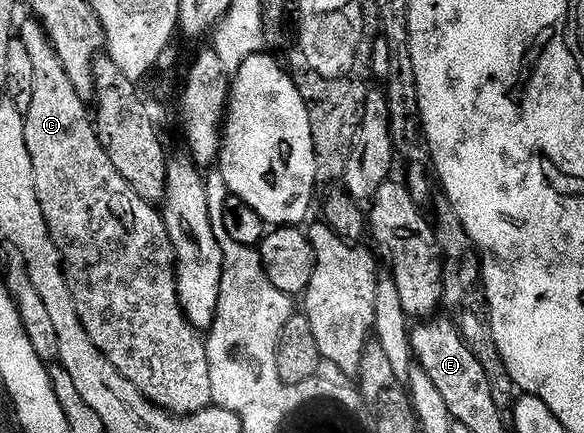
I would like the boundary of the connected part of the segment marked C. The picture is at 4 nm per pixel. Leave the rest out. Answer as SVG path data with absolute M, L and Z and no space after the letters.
M28 21L22 26L20 23L19 26L20 40L27 47L27 57L31 59L31 65L35 67L35 92L31 96L31 108L24 115L27 152L31 152L31 168L35 168L35 192L39 192L39 204L43 208L43 216L49 225L49 235L61 253L61 264L65 272L65 280L69 285L69 292L74 300L75 312L79 314L79 320L83 328L87 330L87 336L91 336L95 348L99 348L99 352L103 352L103 356L107 356L107 360L111 360L111 364L115 364L115 368L119 368L119 372L127 376L127 380L131 380L131 384L135 384L135 388L139 388L139 392L143 392L143 396L153 405L178 416L188 416L205 410L213 405L208 348L206 339L190 324L181 307L181 301L177 295L177 263L173 260L173 241L167 232L162 211L154 203L143 200L143 196L138 196L131 188L131 184L127 184L127 180L123 180L123 176L115 172L115 164L111 164L111 156L107 156L103 144L99 144L97 139L97 127L91 117L90 107L89 110L85 107L88 106L86 99L77 94L71 85L71 80L67 80L67 72L63 72L63 64L40 22Z

